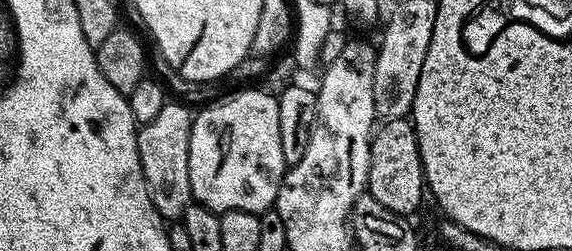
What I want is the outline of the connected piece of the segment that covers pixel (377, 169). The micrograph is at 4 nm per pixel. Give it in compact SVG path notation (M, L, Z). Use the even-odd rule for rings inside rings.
M412 119L386 120L374 131L369 145L371 146L371 166L369 167L368 195L375 198L382 206L387 206L397 216L412 217L412 212L421 204L421 199L426 199L425 171L421 165L419 142L413 129Z

